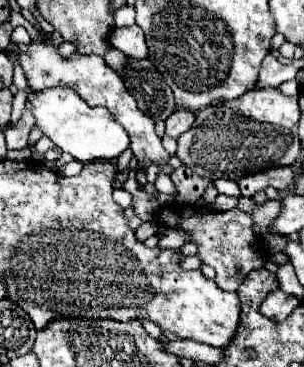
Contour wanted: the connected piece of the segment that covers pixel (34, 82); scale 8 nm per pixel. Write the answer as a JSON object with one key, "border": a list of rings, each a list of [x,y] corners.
{"border":[[[31,42],[27,46],[17,46],[23,72],[27,76],[27,82],[33,90],[45,90],[55,86],[69,86],[77,90],[77,94],[89,104],[89,106],[103,106],[107,108],[113,118],[127,130],[131,138],[131,150],[135,158],[139,160],[139,166],[145,166],[145,160],[151,162],[167,162],[171,156],[161,146],[161,138],[155,134],[155,124],[149,116],[145,116],[137,108],[137,100],[129,94],[129,90],[123,84],[123,78],[111,70],[101,56],[81,56],[71,54],[69,58],[61,58],[57,48],[51,42]]]}

